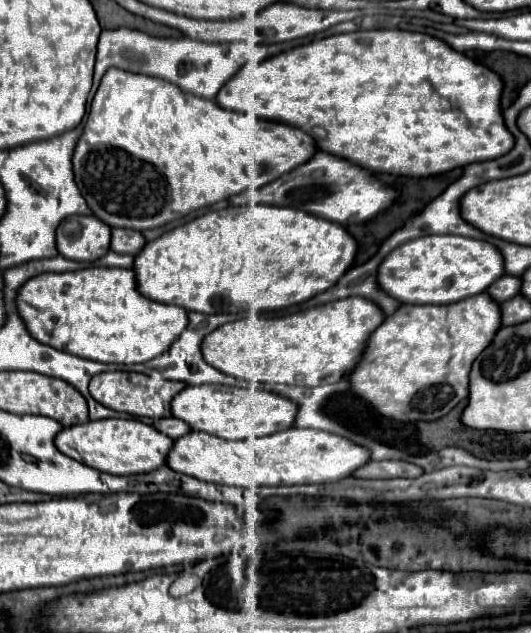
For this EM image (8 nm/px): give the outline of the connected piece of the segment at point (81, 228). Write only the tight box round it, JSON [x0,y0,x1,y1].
[56,215,112,263]

